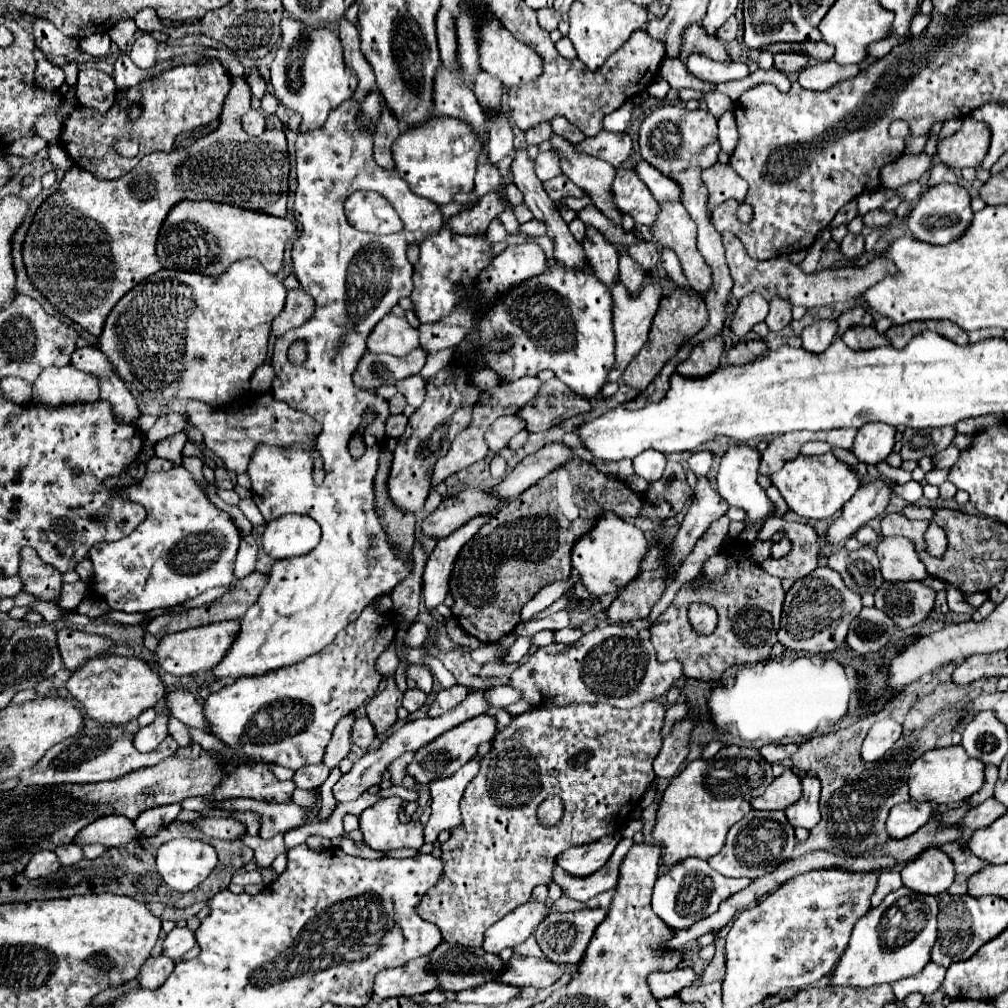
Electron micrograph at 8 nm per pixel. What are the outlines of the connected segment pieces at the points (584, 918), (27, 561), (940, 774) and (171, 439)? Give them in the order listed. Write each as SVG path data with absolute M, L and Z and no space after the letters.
M583 908L583 910L575 910L575 912L549 914L547 918L543 918L543 922L535 930L539 948L555 964L579 964L595 928L603 922L605 914L607 914L607 910L601 910L601 908Z
M25 548L23 558L21 558L21 568L19 576L23 580L23 590L39 596L41 600L55 600L61 592L61 574L41 562L35 554L35 550Z
M963 746L949 748L933 748L919 756L909 770L909 796L917 802L933 802L933 804L953 804L973 796L983 786L983 768L985 764L971 758Z
M184 432L169 436L155 445L155 455L171 460L175 466L182 465L181 453L187 437Z

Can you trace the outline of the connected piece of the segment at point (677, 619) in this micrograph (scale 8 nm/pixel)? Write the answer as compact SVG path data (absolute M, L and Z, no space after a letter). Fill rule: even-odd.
M745 546L735 548L733 564L715 582L707 584L703 590L689 590L685 584L675 596L673 604L665 614L661 614L651 626L651 642L657 650L657 660L679 660L683 664L683 676L697 680L719 680L721 674L733 666L745 666L753 662L769 660L771 648L777 644L777 630L781 620L781 608L785 600L785 590L781 588L781 578L773 578L749 562L749 552ZM693 602L713 606L719 614L719 622L713 634L703 636L687 628L687 608Z

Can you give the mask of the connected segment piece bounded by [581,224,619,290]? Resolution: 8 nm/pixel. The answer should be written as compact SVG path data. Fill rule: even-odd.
M591 224L585 226L585 238L581 242L587 260L593 264L595 276L611 290L619 272L619 260L615 246Z

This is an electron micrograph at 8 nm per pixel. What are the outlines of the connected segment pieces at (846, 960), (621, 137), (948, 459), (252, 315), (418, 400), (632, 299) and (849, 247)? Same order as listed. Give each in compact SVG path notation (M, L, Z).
M905 886L887 894L885 900L881 902L881 906L871 908L863 918L857 920L851 940L849 940L849 948L843 954L843 958L839 960L833 976L831 976L831 984L833 986L853 986L853 988L869 988L869 986L877 986L877 984L885 984L885 982L893 982L893 980L901 980L907 976L915 976L919 974L925 964L929 962L929 954L931 948L937 940L937 926L935 922L927 922L927 926L923 930L919 930L915 934L915 938L903 946L895 946L895 948L883 948L881 946L881 938L879 938L879 922L883 918L883 914L887 912L887 908L891 908L901 896L909 896L911 890L907 890Z
M601 130L595 138L585 138L583 142L575 144L575 150L581 154L601 158L617 168L631 154L631 138L625 132L615 134L615 132Z
M949 446L947 450L943 450L943 452L935 454L935 458L933 458L933 466L935 466L935 470L951 468L951 466L957 462L957 458L959 458L959 448Z
M255 258L233 262L217 278L163 268L117 302L105 322L105 332L99 336L99 346L111 362L113 374L147 398L229 404L249 392L251 374L265 362L271 322L283 310L285 296L287 288Z
M415 374L415 378L403 378L403 382L397 382L397 392L401 392L413 408L419 408L425 400L425 380L419 374Z
M653 282L649 286L645 286L639 294L631 296L627 294L625 286L617 284L615 290L611 290L615 306L613 306L613 326L615 326L615 372L609 374L609 382L617 382L619 376L623 374L623 370L629 366L629 362L635 358L635 354L643 348L643 344L647 342L647 334L649 334L649 326L651 320L657 312L659 300L661 300L661 284Z
M847 234L841 242L841 250L849 260L859 256L863 252L863 246L865 246L865 236L863 234Z

